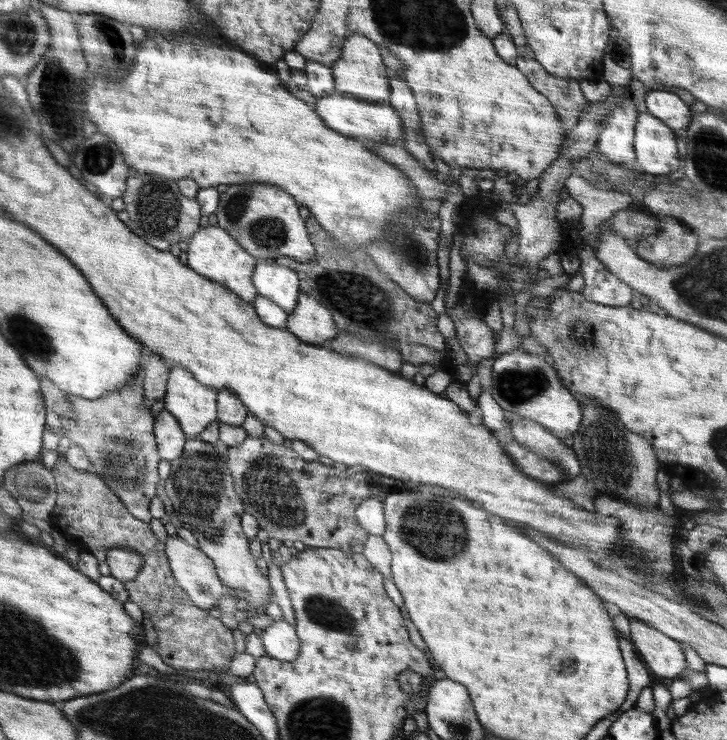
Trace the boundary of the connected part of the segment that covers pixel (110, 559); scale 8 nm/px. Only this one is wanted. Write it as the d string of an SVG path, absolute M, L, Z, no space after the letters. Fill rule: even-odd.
M114 548L107 551L105 561L112 577L122 583L128 583L138 576L144 559L131 548Z

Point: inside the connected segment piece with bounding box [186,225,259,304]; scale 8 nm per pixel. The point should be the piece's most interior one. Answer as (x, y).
(211, 252)

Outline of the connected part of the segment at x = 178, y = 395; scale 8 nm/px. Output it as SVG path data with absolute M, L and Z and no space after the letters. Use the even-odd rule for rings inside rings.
M176 366L170 369L166 385L166 392L163 396L165 409L176 417L182 432L190 440L200 433L214 420L217 420L217 392L213 386L200 384L191 372L185 368Z

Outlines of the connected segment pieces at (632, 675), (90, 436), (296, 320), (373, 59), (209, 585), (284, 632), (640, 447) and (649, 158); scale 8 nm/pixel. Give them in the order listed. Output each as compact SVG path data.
M618 632L618 642L620 642L620 650L622 650L625 667L627 668L627 677L629 678L629 691L626 700L616 710L617 714L622 714L634 706L640 691L650 686L650 674L648 674L648 668L636 652L631 641L622 638L620 632Z
M140 369L122 388L100 395L96 400L68 395L73 405L73 417L60 416L60 424L63 428L61 434L74 445L82 447L92 463L87 472L103 478L132 516L149 523L153 520L149 508L159 484L158 465L161 459L153 433L155 417L143 401L144 379L145 371Z
M299 292L296 308L289 313L286 329L301 342L316 346L328 345L340 333L332 313L307 292Z
M348 36L342 45L340 58L331 66L335 91L363 101L388 102L391 74L382 60L380 51L379 46L366 36Z
M172 535L165 542L165 553L175 582L201 609L217 606L225 594L213 560L199 548Z
M284 619L274 620L274 623L263 630L262 642L266 655L283 662L297 660L300 652L300 639L294 627Z
M580 398L582 418L574 433L571 450L580 464L581 475L593 484L597 492L613 500L624 501L638 511L650 511L659 505L659 490L656 474L659 461L650 441L638 434L626 432L624 424L608 412L607 406Z
M639 113L633 138L633 165L652 175L669 175L680 168L676 135L650 113Z

